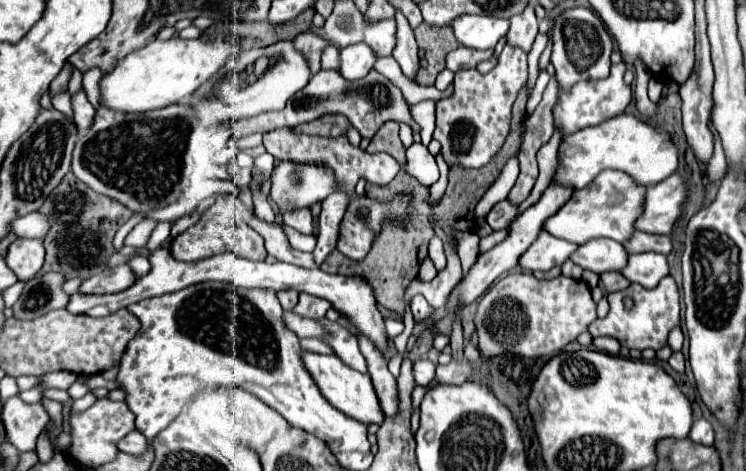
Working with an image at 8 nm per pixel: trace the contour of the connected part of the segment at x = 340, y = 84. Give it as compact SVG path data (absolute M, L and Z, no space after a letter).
M320 70L318 74L314 74L310 78L310 84L306 84L306 88L302 88L302 92L296 92L288 100L284 110L264 112L264 114L252 116L252 118L236 120L236 122L232 122L232 132L234 132L234 138L242 138L248 134L256 134L256 132L266 134L266 132L278 130L278 128L294 128L298 124L318 120L326 114L346 116L352 122L352 126L362 134L362 138L372 138L378 132L378 128L388 120L406 122L410 128L418 130L418 124L412 120L402 92L388 78L378 74L376 70L372 70L368 76L364 76L360 80L346 80L336 70Z

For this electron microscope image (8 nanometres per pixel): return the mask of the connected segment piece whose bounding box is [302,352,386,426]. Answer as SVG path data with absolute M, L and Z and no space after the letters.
M302 352L302 360L304 360L306 368L310 368L310 372L314 374L314 382L318 384L318 388L322 390L326 400L330 400L330 404L334 404L334 408L338 408L340 412L344 412L346 416L350 416L362 424L378 424L380 426L384 422L386 416L382 412L372 378L368 374L362 374L362 372L346 366L338 356Z

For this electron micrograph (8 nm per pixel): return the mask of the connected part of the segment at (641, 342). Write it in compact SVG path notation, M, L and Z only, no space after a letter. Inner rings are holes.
M666 276L666 280L662 280L662 284L658 284L652 290L642 288L640 284L630 284L624 292L608 294L608 302L610 302L608 316L606 318L596 318L588 326L588 332L590 332L592 338L612 336L628 348L638 348L638 350L654 348L654 350L660 350L662 346L666 346L668 332L680 322L680 292L678 292L678 286L676 286L672 276ZM624 296L634 298L634 308L632 310L624 308L624 302L622 302Z

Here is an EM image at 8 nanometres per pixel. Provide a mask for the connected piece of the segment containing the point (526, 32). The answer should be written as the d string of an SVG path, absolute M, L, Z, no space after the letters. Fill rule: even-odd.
M528 4L520 14L510 18L510 32L506 38L510 44L520 46L528 52L536 34L538 34L538 20L534 14L534 6Z

